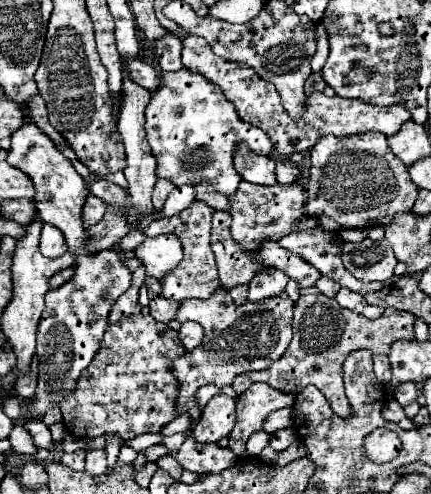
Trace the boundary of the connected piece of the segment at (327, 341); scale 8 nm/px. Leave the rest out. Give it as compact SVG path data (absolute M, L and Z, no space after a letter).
M315 287L301 289L301 297L295 303L295 317L293 317L293 341L287 353L271 363L263 371L249 371L239 375L233 381L233 389L243 393L251 383L269 383L273 389L283 393L299 393L307 385L315 385L331 405L333 413L347 419L349 417L349 401L343 391L341 367L345 357L357 349L369 349L373 355L389 353L389 345L397 339L413 339L413 321L415 317L409 311L399 309L385 309L385 315L379 319L367 319L359 313L353 313L341 307L335 299L321 295Z

